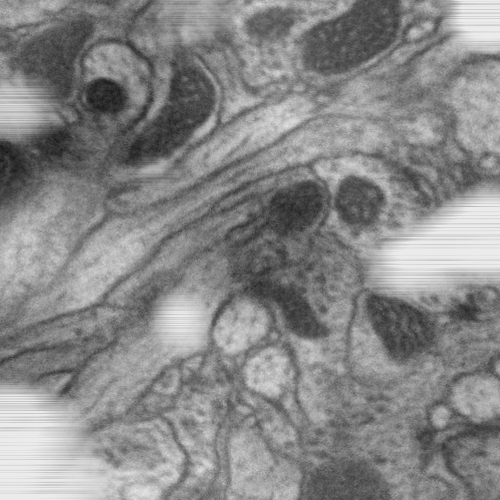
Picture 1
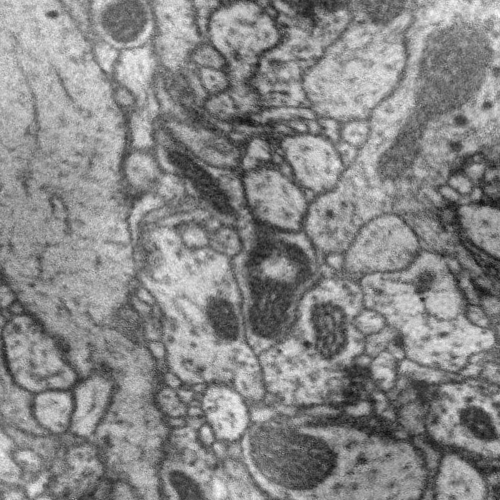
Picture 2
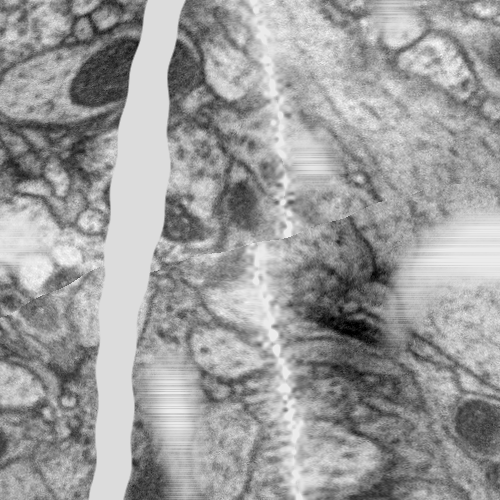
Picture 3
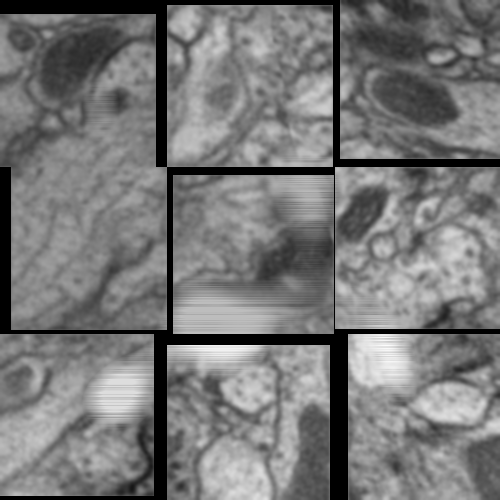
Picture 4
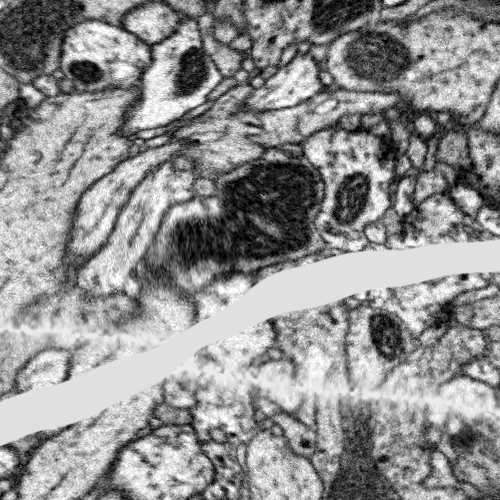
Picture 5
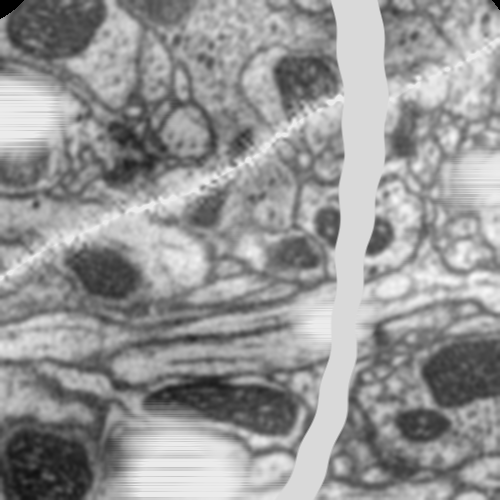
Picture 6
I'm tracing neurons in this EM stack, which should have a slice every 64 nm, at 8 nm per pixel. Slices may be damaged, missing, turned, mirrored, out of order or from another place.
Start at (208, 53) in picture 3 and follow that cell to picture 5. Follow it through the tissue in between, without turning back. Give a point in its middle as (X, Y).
(294, 83)

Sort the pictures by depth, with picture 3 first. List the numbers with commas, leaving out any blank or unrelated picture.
3, 2, 4, 5, 1, 6

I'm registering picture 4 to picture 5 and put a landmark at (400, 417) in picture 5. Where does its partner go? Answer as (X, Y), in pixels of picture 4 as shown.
(380, 435)

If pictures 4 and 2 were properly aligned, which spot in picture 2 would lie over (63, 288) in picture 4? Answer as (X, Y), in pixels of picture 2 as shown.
(92, 115)

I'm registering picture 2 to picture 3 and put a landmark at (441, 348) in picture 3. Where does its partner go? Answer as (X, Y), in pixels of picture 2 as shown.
(109, 93)

